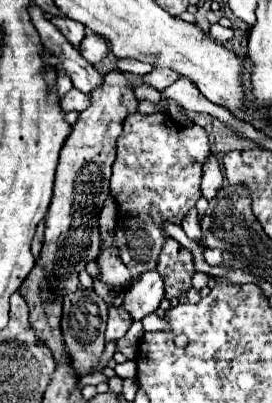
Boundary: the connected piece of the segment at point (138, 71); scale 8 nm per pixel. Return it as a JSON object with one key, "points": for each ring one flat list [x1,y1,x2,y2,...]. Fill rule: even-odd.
{"points":[[123,59,119,61,119,69,123,73,133,73,133,75,145,75,153,69,153,65,147,65,147,63,141,63,137,59]]}

